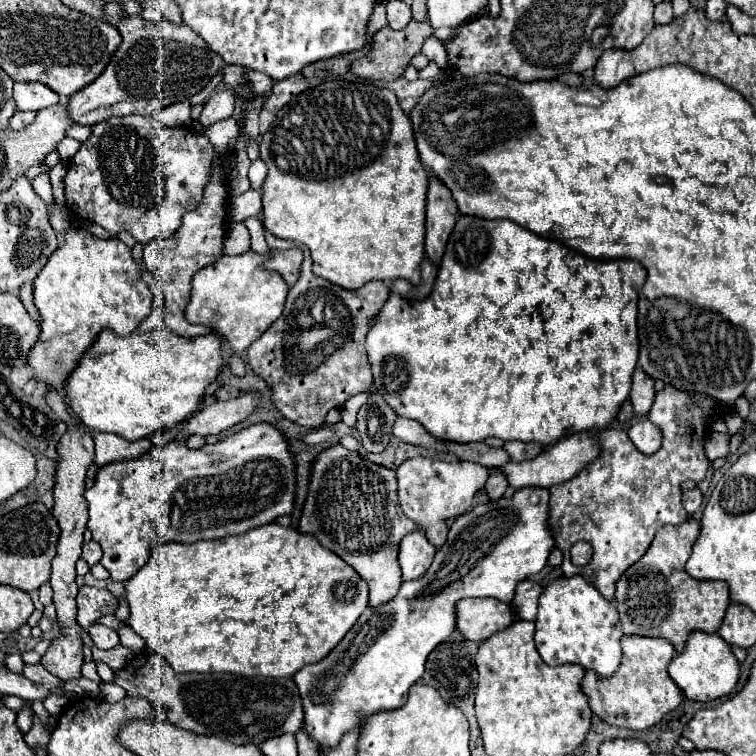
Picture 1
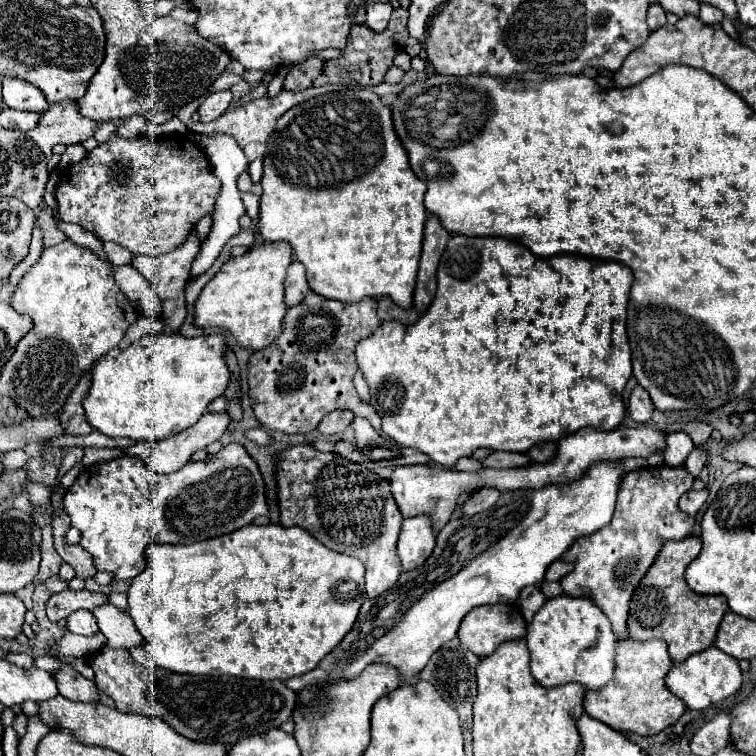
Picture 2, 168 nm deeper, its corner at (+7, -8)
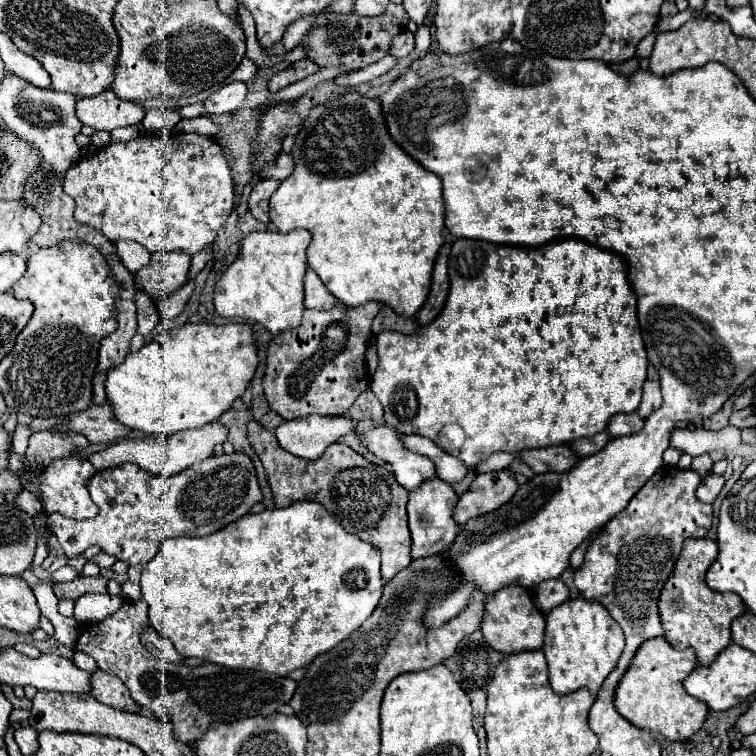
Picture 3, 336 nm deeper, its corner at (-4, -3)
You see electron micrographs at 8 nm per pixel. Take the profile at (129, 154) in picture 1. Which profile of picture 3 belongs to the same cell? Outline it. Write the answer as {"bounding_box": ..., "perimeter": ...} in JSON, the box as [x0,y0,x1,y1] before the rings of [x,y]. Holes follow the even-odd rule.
{"bounding_box":[63,133,233,255],"perimeter":[[[171,133],[167,137],[141,135],[119,145],[107,145],[71,165],[63,187],[75,199],[75,219],[79,223],[99,229],[113,243],[121,239],[137,241],[149,253],[183,251],[195,255],[207,249],[233,209],[233,179],[227,159],[211,137],[195,133]]]}

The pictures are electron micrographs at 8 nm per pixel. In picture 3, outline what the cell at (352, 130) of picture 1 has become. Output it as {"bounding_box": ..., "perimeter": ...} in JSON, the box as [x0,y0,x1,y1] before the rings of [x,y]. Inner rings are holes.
{"bounding_box":[269,93,445,317],"perimeter":[[[345,93],[333,101],[327,101],[325,105],[315,107],[315,111],[311,111],[307,121],[303,123],[303,129],[297,133],[297,141],[295,141],[291,155],[295,155],[295,171],[279,185],[279,189],[271,195],[271,201],[269,201],[269,217],[271,217],[271,223],[275,225],[275,229],[279,233],[287,233],[293,229],[309,229],[311,231],[313,241],[307,249],[307,263],[319,275],[319,279],[325,283],[325,287],[337,297],[339,303],[357,307],[357,305],[363,305],[367,301],[377,301],[377,303],[389,305],[397,315],[413,317],[423,307],[423,303],[429,295],[433,265],[435,265],[435,259],[439,255],[439,249],[445,243],[445,233],[443,233],[443,229],[445,229],[445,203],[443,203],[441,179],[435,173],[421,167],[419,163],[415,163],[415,159],[407,157],[407,153],[401,147],[395,147],[393,139],[387,137],[387,127],[383,125],[379,101],[367,99],[365,95],[359,95],[359,93]]]}

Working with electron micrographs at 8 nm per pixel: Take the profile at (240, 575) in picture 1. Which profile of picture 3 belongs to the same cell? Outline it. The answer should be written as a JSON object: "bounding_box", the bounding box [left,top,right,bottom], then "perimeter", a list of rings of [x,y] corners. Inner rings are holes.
{"bounding_box":[141,499,383,675],"perimeter":[[[305,499],[289,507],[275,507],[275,509],[265,509],[261,513],[247,513],[235,523],[229,523],[227,527],[223,527],[223,531],[215,531],[213,535],[207,535],[207,537],[165,539],[159,553],[145,565],[141,573],[141,591],[143,591],[143,599],[149,605],[151,625],[161,635],[169,637],[175,649],[183,657],[201,657],[205,661],[231,667],[231,669],[253,669],[253,671],[263,671],[273,675],[289,675],[293,669],[307,667],[317,655],[321,655],[323,651],[329,651],[331,647],[347,639],[347,635],[357,631],[377,607],[383,591],[383,581],[381,581],[381,569],[379,569],[379,549],[347,533],[339,525],[335,515],[331,515],[321,503]]]}

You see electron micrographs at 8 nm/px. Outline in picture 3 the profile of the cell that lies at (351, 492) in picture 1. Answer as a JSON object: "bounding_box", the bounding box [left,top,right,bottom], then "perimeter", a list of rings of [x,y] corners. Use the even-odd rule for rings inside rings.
{"bounding_box":[247,419,411,581],"perimeter":[[[251,419],[247,425],[247,437],[257,457],[265,467],[265,475],[277,507],[287,507],[295,501],[311,499],[319,501],[331,511],[345,531],[351,531],[367,543],[375,543],[381,549],[381,575],[383,581],[391,581],[397,571],[411,563],[411,535],[407,527],[407,489],[383,467],[369,463],[363,455],[355,453],[345,443],[333,443],[319,459],[301,459],[279,447],[275,431],[261,427]]]}

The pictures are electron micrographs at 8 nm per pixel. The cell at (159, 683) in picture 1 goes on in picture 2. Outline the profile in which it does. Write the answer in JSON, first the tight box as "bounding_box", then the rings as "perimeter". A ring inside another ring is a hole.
{"bounding_box":[90,650,296,746],"perimeter":[[[100,650],[94,654],[94,658],[90,660],[92,664],[92,670],[96,674],[96,686],[98,690],[102,690],[104,694],[108,694],[112,700],[114,700],[114,706],[116,710],[120,712],[132,712],[132,714],[148,714],[148,716],[154,716],[154,718],[160,718],[164,720],[168,726],[172,726],[178,734],[190,738],[190,740],[196,740],[196,742],[220,742],[220,744],[226,744],[226,746],[232,746],[236,742],[240,742],[242,738],[250,738],[250,736],[258,736],[258,734],[264,734],[272,728],[280,728],[286,720],[292,718],[292,712],[294,712],[294,706],[296,706],[296,694],[286,688],[284,682],[280,680],[270,680],[270,682],[264,682],[264,680],[242,680],[242,678],[232,678],[232,676],[218,676],[218,678],[212,678],[212,676],[190,676],[190,674],[174,674],[174,672],[168,672],[164,668],[148,668],[144,664],[136,664],[130,656],[128,656],[128,650]]]}

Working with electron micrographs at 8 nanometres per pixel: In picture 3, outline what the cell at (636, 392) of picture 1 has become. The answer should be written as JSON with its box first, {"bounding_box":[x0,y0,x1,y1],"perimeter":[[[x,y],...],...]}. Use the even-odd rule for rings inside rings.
{"bounding_box":[637,381,663,419],"perimeter":[[[647,381],[645,387],[643,387],[643,399],[641,399],[641,405],[637,409],[637,413],[645,419],[651,411],[659,409],[663,403],[661,399],[661,383],[659,381]]]}

